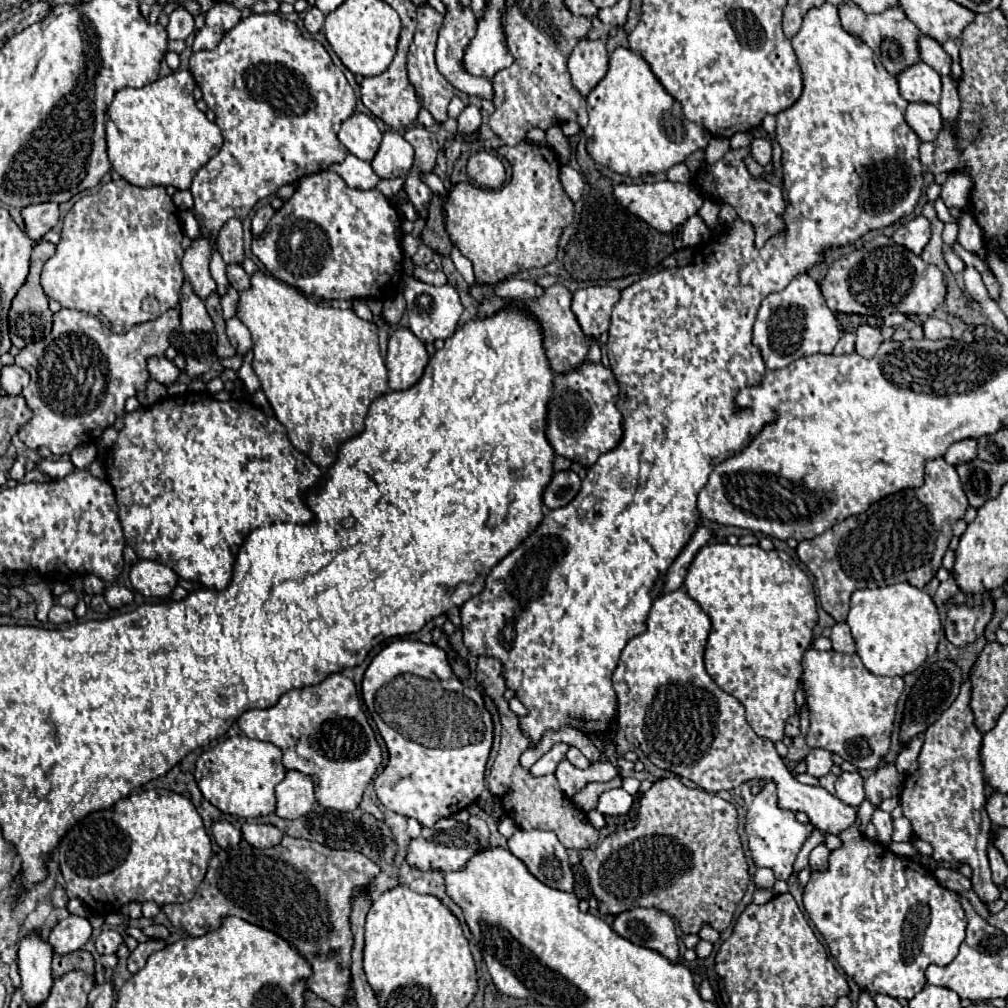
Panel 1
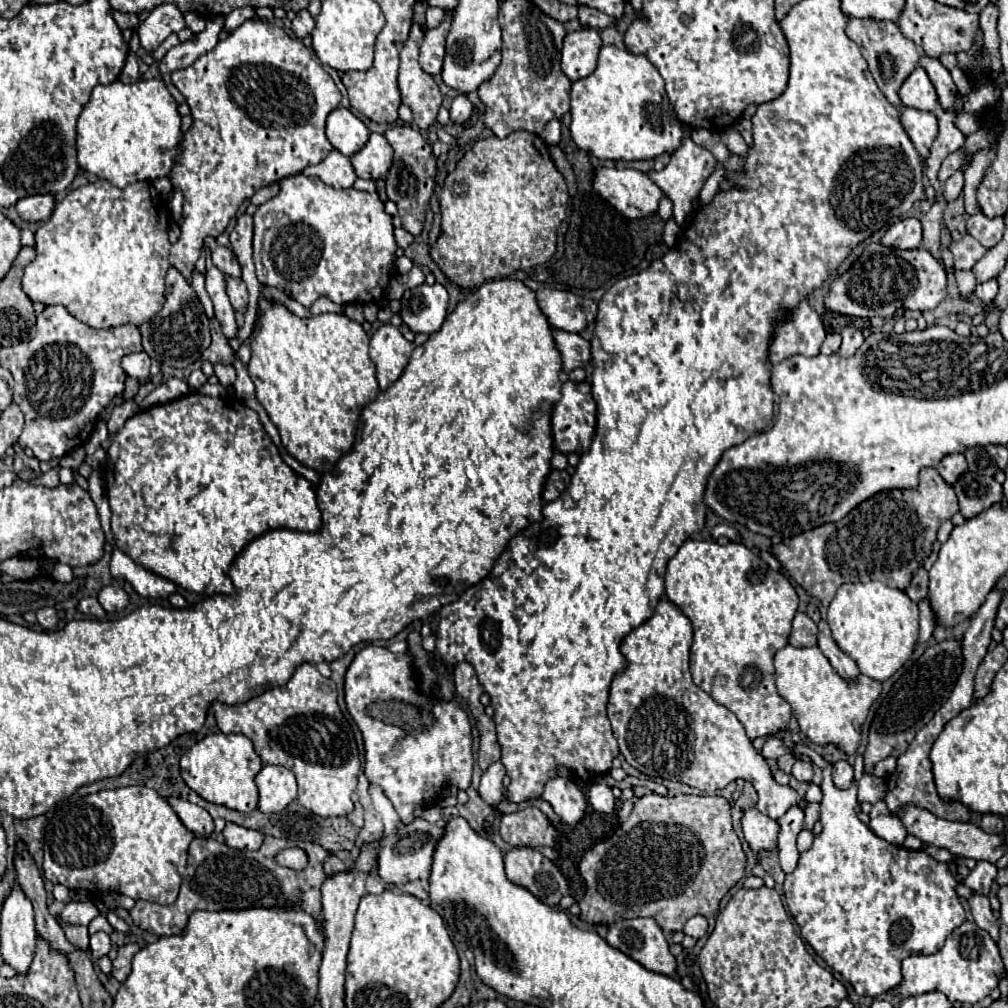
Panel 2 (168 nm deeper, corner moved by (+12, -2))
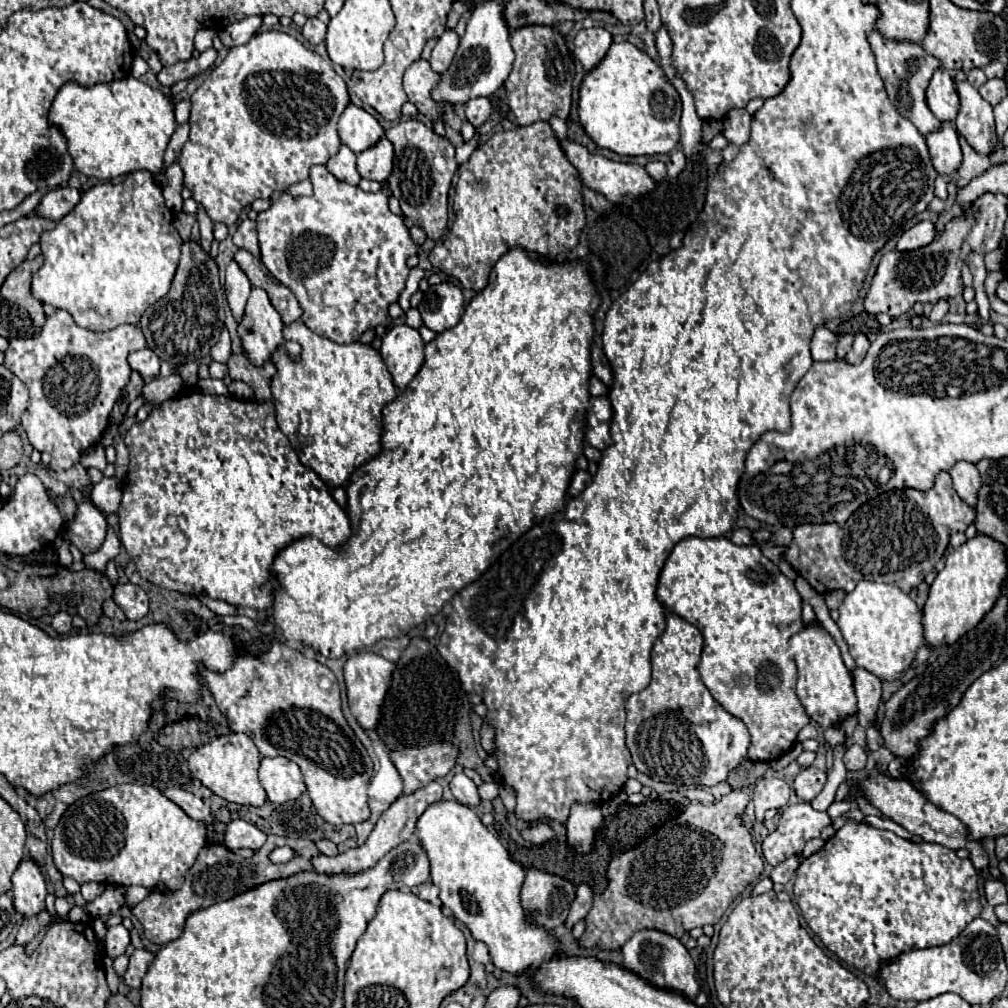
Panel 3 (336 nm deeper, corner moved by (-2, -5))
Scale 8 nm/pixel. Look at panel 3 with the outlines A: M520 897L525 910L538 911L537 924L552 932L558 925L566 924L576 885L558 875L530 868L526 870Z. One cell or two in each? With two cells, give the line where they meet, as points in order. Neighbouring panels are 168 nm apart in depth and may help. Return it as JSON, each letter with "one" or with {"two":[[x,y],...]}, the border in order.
{"A":"one"}

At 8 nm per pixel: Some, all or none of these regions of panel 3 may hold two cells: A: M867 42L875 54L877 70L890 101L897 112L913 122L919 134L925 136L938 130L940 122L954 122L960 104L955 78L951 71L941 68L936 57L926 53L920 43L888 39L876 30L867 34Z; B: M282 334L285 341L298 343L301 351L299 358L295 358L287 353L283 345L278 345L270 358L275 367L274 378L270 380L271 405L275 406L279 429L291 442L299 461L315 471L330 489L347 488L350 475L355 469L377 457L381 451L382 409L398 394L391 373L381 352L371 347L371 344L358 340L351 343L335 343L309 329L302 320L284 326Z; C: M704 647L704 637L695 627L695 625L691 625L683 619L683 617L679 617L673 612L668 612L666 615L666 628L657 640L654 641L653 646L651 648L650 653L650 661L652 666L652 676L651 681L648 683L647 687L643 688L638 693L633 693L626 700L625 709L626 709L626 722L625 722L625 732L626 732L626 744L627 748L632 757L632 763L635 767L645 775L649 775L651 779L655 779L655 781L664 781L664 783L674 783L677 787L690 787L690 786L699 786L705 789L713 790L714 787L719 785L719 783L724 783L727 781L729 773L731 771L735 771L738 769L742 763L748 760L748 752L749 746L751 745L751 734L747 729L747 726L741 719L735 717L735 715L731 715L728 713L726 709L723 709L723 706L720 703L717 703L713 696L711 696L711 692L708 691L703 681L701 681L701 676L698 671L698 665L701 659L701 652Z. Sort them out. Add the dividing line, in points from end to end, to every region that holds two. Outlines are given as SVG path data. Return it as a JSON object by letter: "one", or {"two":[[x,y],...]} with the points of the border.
{"A":{"two":[[940,67],[930,77],[925,90],[925,102],[930,112],[939,122]]},"B":"one","C":"one"}

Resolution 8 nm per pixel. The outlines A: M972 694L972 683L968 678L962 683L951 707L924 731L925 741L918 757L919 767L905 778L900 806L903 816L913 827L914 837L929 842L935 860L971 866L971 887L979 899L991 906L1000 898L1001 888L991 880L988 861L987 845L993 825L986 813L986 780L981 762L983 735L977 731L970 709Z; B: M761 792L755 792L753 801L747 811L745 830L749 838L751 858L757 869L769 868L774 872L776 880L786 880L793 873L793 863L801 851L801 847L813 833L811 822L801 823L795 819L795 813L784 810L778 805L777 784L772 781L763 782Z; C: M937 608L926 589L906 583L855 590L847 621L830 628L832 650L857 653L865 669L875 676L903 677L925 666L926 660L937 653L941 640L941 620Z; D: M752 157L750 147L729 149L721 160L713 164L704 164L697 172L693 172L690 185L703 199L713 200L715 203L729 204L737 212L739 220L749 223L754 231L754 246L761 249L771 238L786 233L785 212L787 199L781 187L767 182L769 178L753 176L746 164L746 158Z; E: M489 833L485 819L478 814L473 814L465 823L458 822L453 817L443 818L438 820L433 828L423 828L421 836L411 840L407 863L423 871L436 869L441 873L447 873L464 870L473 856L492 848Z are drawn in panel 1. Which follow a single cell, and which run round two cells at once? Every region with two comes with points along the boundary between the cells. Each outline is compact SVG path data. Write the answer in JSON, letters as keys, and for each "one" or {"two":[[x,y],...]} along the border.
{"A":"one","B":"one","C":{"two":[[846,622],[852,635],[856,652]]},"D":"one","E":"one"}

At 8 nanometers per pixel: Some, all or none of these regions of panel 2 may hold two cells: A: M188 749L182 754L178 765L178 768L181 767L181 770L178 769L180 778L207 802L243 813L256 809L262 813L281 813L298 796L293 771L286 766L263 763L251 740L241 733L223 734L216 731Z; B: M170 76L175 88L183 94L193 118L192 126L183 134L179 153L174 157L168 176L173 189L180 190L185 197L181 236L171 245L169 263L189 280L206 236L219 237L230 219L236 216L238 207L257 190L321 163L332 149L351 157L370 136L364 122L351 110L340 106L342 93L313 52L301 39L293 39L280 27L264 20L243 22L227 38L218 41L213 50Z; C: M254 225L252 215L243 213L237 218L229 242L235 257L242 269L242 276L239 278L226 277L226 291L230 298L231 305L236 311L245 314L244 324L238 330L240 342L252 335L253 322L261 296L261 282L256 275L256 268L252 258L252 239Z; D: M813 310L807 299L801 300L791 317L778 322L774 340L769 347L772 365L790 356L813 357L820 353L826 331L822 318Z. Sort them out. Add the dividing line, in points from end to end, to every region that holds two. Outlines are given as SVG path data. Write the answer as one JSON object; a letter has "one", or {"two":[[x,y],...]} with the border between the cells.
{"A":{"two":[[264,763],[253,777],[253,782],[257,788],[258,808]]},"B":{"two":[[339,106],[335,107],[325,118],[325,135],[333,148]]},"C":{"two":[[240,277],[247,290],[245,313]]},"D":"one"}

